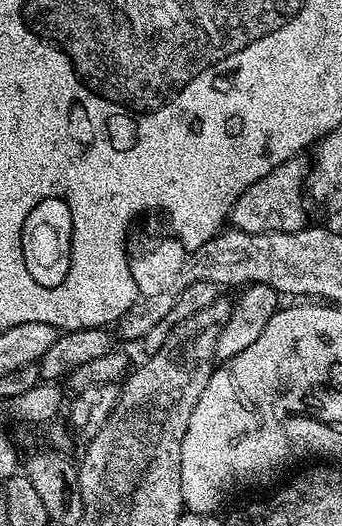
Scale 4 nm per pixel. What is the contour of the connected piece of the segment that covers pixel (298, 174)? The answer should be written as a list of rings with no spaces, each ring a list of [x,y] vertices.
[[[295,157],[284,161],[268,177],[260,177],[232,205],[230,210],[229,226],[236,231],[244,233],[272,233],[273,231],[283,231],[292,233],[307,226],[306,207],[302,204],[304,199],[304,188],[308,178],[308,163],[302,157]]]

